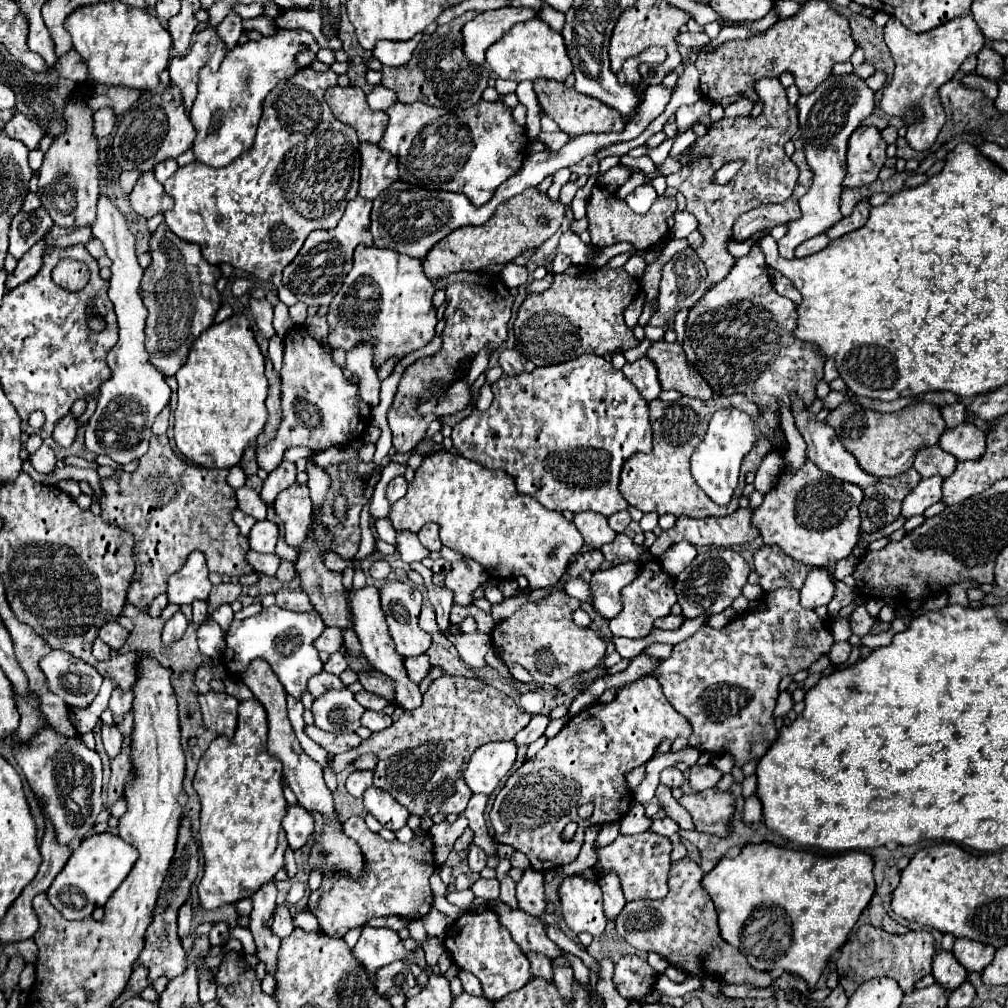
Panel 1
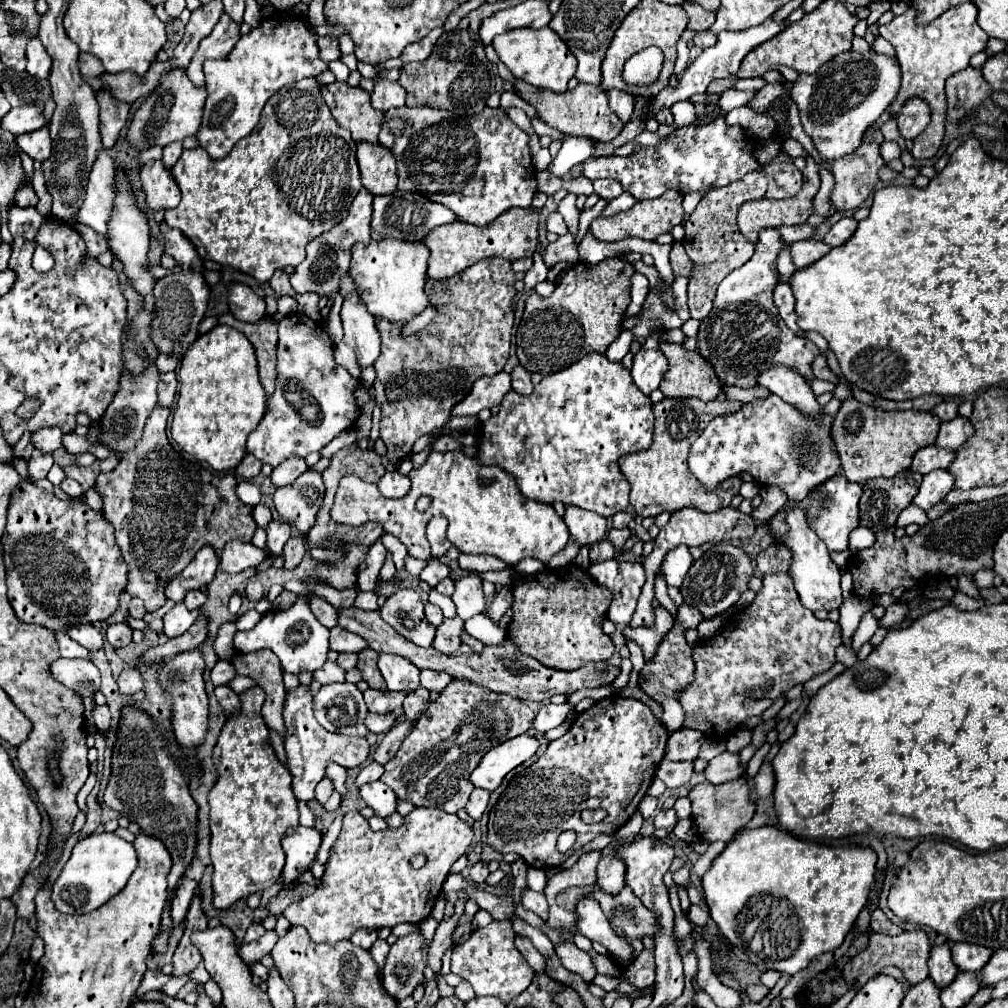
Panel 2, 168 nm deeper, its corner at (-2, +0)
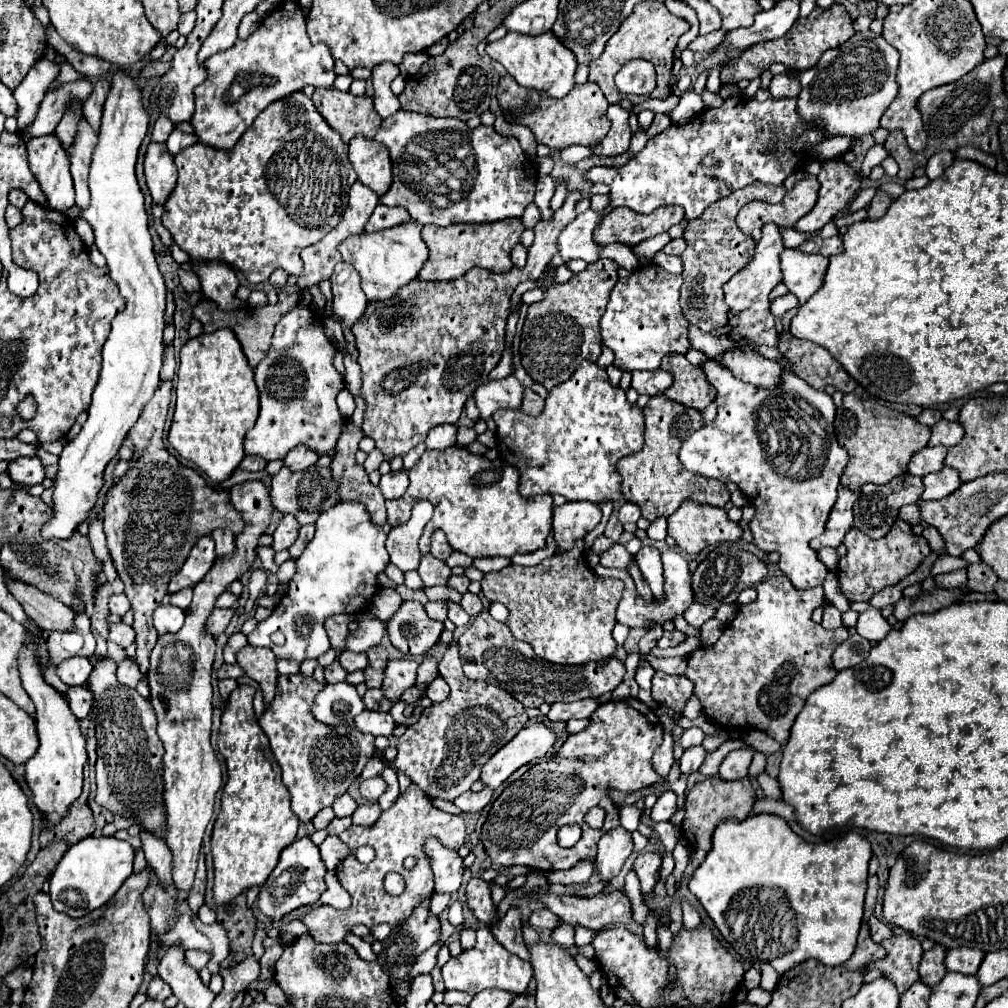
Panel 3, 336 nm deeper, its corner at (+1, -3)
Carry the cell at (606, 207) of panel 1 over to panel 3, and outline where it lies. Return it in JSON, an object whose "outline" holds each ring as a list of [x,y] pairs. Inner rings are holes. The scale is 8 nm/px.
{"outline":[[[660,206],[652,214],[638,214],[628,208],[616,208],[610,212],[600,226],[596,226],[596,242],[606,246],[612,242],[622,242],[634,246],[646,238],[668,232],[672,224],[684,218],[684,208],[680,206]]]}

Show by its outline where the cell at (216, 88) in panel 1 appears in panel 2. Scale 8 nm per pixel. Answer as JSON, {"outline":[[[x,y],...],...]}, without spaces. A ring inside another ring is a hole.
{"outline":[[[279,11],[275,15],[279,17],[267,17],[261,21],[261,27],[243,35],[227,57],[217,61],[207,59],[203,65],[207,101],[197,141],[211,159],[223,159],[239,139],[253,131],[263,105],[277,89],[305,77],[317,77],[327,69],[327,63],[319,59],[315,35],[307,29],[307,25],[289,17],[289,13]]]}

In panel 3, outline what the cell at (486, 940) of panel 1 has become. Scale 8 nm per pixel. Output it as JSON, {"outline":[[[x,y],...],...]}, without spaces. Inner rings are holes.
{"outline":[[[480,928],[476,932],[476,936],[478,936],[478,942],[472,950],[464,950],[458,958],[450,958],[442,966],[446,990],[468,992],[470,996],[476,996],[478,992],[482,992],[486,988],[500,988],[500,990],[506,990],[506,992],[512,992],[512,994],[526,992],[526,988],[532,980],[530,962],[524,962],[524,960],[516,958],[514,954],[508,954],[508,950],[504,950],[496,942],[496,938],[492,936],[492,932],[488,928]]]}

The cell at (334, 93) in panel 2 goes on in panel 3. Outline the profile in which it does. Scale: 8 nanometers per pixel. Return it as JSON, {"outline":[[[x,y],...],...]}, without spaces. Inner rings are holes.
{"outline":[[[316,88],[312,102],[344,142],[350,142],[356,134],[374,138],[382,124],[370,96],[354,96],[336,88]]]}

